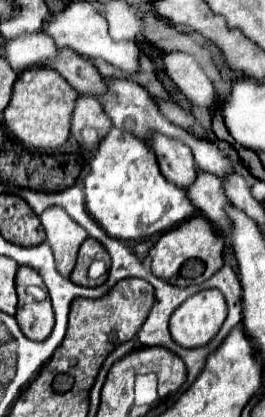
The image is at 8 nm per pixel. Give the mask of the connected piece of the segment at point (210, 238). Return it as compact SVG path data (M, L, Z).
M191 216L189 220L171 228L159 238L155 248L151 250L151 270L155 276L171 282L179 278L179 270L189 258L199 258L205 262L203 276L209 278L223 266L223 248L225 248L225 238L215 230L215 226L203 216Z

